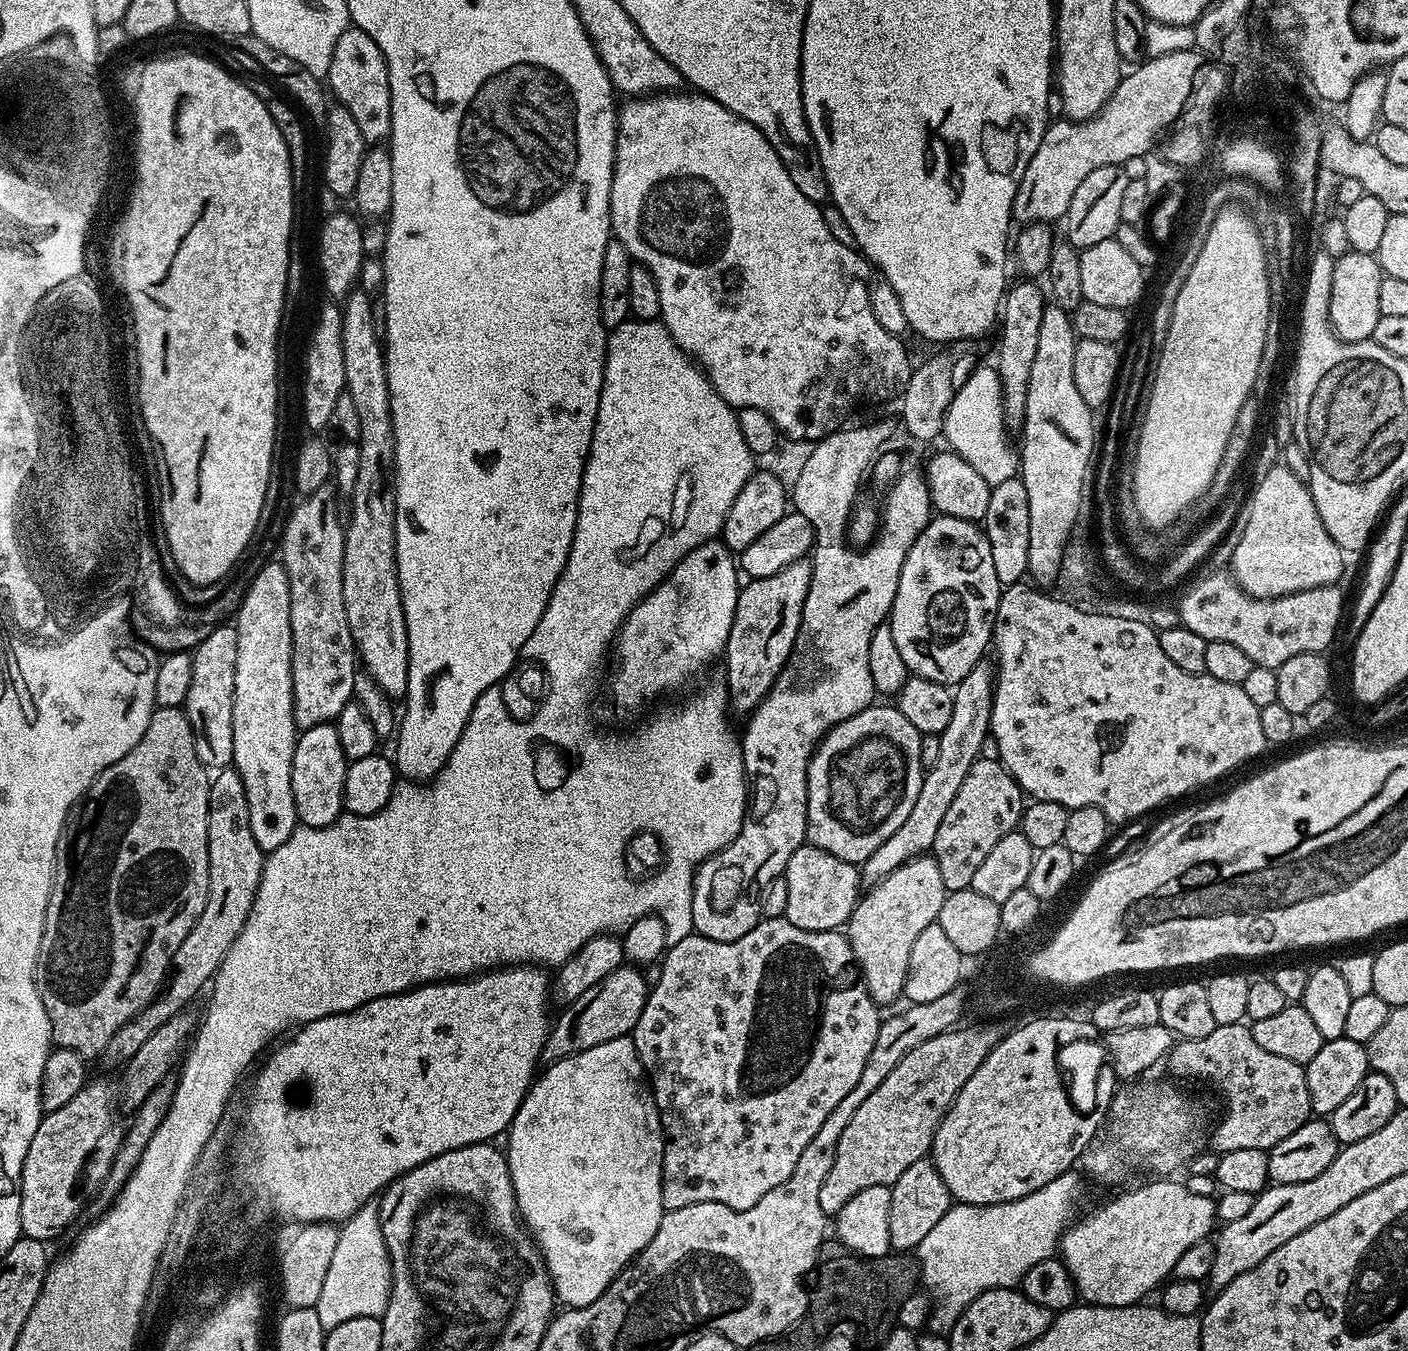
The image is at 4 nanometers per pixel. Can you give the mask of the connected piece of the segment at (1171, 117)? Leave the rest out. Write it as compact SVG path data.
M1199 51L1175 52L1145 59L1132 73L1121 75L1120 84L1108 100L1108 104L1097 116L1089 120L1053 119L1048 125L1046 134L1034 150L1034 158L1030 158L1030 166L1026 166L1026 174L1022 174L1022 182L1014 194L1012 218L1017 225L1048 224L1052 220L1063 221L1068 215L1068 207L1074 199L1078 186L1088 175L1094 174L1102 166L1123 166L1130 158L1147 157L1153 151L1152 143L1163 137L1179 118L1191 94L1191 83L1194 73L1202 63Z

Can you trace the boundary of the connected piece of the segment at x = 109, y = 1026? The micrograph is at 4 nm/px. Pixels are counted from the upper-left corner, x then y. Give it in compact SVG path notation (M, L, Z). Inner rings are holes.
M157 707L150 718L150 726L146 726L146 734L142 734L142 738L138 738L138 746L134 746L134 750L130 750L130 754L122 754L122 758L118 758L118 762L114 762L114 766L110 766L106 770L102 770L102 774L98 774L96 781L88 787L88 791L84 793L84 799L73 808L72 813L68 816L68 820L64 824L62 834L58 838L58 850L56 851L56 869L54 870L54 878L52 879L52 889L50 890L50 902L46 906L46 926L42 930L42 946L38 950L38 966L36 967L36 985L38 986L38 994L42 994L42 1006L46 1006L46 1014L50 1018L50 1026L52 1027L52 1043L57 1048L69 1048L78 1053L78 1055L91 1058L91 1056L103 1057L108 1051L108 1043L110 1038L114 1038L114 1034L118 1034L118 1030L122 1030L122 1026L126 1026L126 1022L130 1022L130 1018L134 1018L147 1004L152 1003L161 991L162 985L165 983L166 977L172 968L172 959L178 950L178 946L182 946L182 942L186 942L186 934L190 934L190 930L194 930L194 926L198 922L198 918L202 914L202 910L206 910L206 898L210 890L210 854L208 853L208 786L210 783L209 769L198 758L198 750L194 750L194 734L190 730L190 722L186 718L183 707L178 708L161 708Z

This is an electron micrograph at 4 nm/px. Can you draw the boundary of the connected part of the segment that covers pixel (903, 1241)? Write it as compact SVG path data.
M928 1158L913 1162L890 1187L890 1242L897 1253L908 1254L918 1248L954 1201L946 1190L946 1182L942 1182L942 1174Z

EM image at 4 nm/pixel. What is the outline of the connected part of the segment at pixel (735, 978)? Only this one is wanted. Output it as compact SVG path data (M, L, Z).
M764 918L734 942L718 942L693 934L671 945L667 951L659 965L660 977L656 984L654 980L651 985L642 1018L638 1018L638 1026L634 1026L630 1037L644 1067L652 1096L656 1099L660 1124L664 1128L662 1202L665 1209L694 1206L694 1202L722 1202L722 1206L730 1206L739 1212L750 1210L758 1198L770 1194L774 1186L782 1186L782 1182L794 1174L794 1165L802 1155L802 1150L806 1150L810 1138L818 1134L818 1129L822 1127L822 1122L826 1122L834 1106L838 1106L838 1102L842 1102L842 1098L854 1090L862 1069L866 1067L866 1058L870 1058L870 1050L874 1050L874 1041L878 1039L882 1023L881 1009L870 998L847 935L840 930L798 930L798 926L786 919Z

